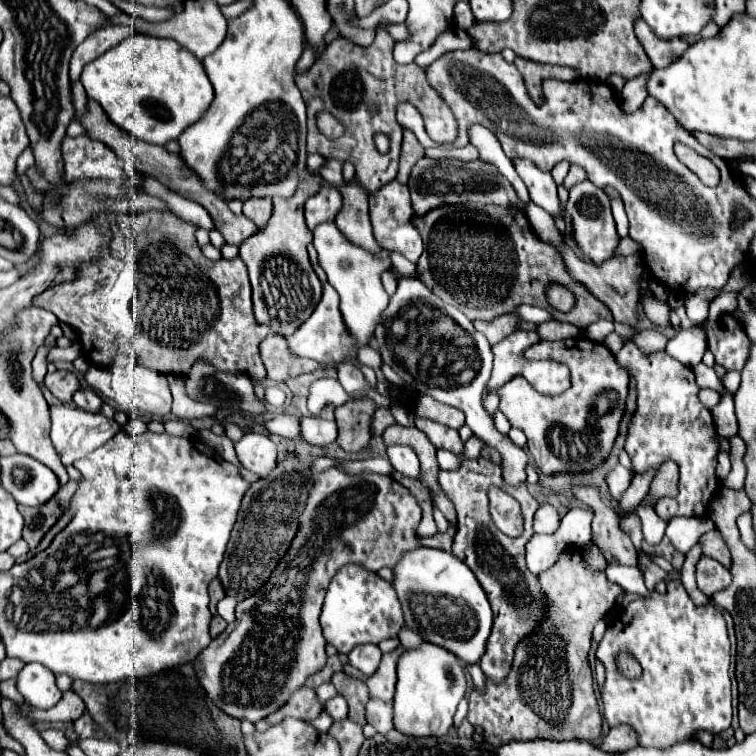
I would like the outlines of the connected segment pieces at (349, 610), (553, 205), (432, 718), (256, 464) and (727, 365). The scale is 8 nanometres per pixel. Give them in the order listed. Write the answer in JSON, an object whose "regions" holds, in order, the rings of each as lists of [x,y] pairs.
{"regions":[[[[342,567],[330,583],[330,589],[324,599],[320,625],[324,637],[338,653],[350,653],[354,645],[380,643],[382,639],[396,637],[404,627],[402,609],[398,595],[390,581],[380,579],[376,573],[364,571],[364,567]]],[[[514,159],[514,169],[520,175],[520,179],[526,183],[530,191],[530,199],[544,207],[550,215],[560,215],[560,199],[558,199],[558,187],[550,173],[540,171],[530,159]]],[[[422,643],[418,649],[408,649],[398,661],[398,683],[394,695],[394,729],[412,737],[442,737],[450,731],[452,717],[464,695],[466,695],[466,671],[462,667],[462,661],[456,659],[456,655],[432,643]]],[[[246,433],[236,445],[236,457],[244,469],[258,477],[268,475],[276,467],[276,445],[262,433]]],[[[724,313],[718,321],[706,323],[706,335],[708,349],[712,351],[716,363],[726,371],[742,371],[752,345],[742,321],[732,313]]]]}

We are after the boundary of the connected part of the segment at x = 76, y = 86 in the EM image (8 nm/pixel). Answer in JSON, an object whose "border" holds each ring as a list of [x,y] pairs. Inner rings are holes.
{"border":[[[76,79],[74,83],[72,83],[72,93],[74,99],[74,107],[76,109],[76,113],[74,119],[77,119],[84,111],[86,111],[86,103],[87,103],[87,95],[84,87],[82,87],[82,81],[80,79]]]}

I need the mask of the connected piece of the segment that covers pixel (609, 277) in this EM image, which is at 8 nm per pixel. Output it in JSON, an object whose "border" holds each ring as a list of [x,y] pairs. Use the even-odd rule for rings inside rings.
{"border":[[[562,245],[558,249],[564,265],[568,265],[568,275],[572,275],[576,281],[584,283],[600,301],[604,301],[612,315],[614,315],[614,321],[618,323],[626,323],[630,327],[636,327],[638,325],[638,277],[642,273],[642,261],[640,261],[640,255],[628,255],[628,257],[614,257],[610,261],[604,261],[600,267],[598,265],[588,265],[584,263],[580,257],[576,257],[576,253]]]}

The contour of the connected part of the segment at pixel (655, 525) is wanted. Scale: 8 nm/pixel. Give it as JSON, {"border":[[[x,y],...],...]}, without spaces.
{"border":[[[648,505],[648,507],[638,507],[636,509],[640,521],[642,521],[642,533],[644,533],[644,541],[650,545],[650,547],[656,547],[662,537],[664,537],[664,531],[666,531],[666,521],[662,521],[654,507]]]}

